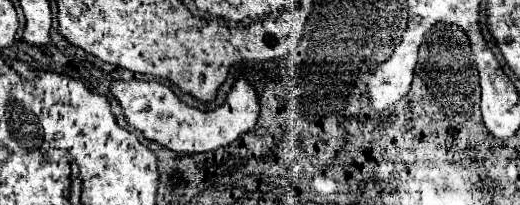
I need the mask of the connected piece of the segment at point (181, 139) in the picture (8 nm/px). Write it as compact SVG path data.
M240 77L232 87L226 101L214 111L198 111L184 105L168 85L156 81L114 81L110 87L118 99L128 125L142 131L148 141L154 141L176 153L206 153L216 151L256 125L260 105L254 87Z

